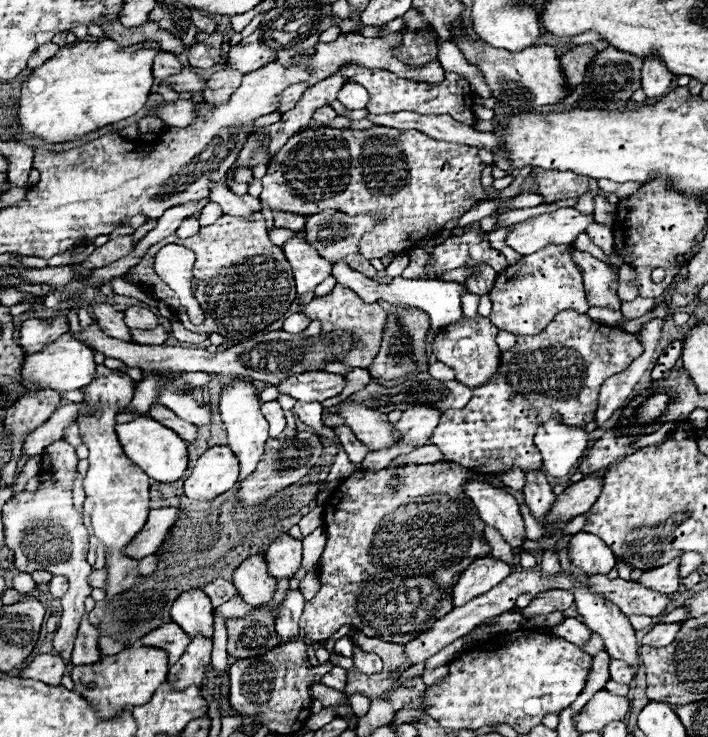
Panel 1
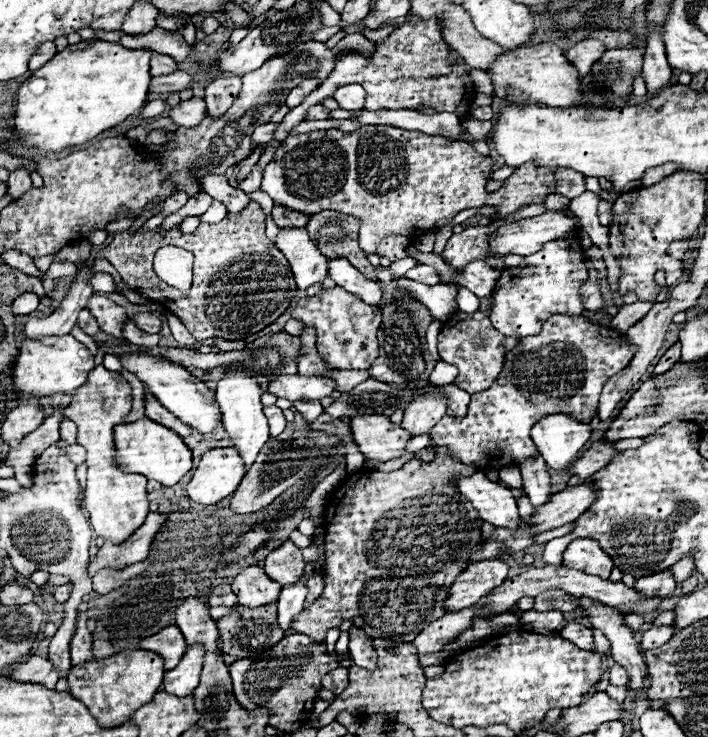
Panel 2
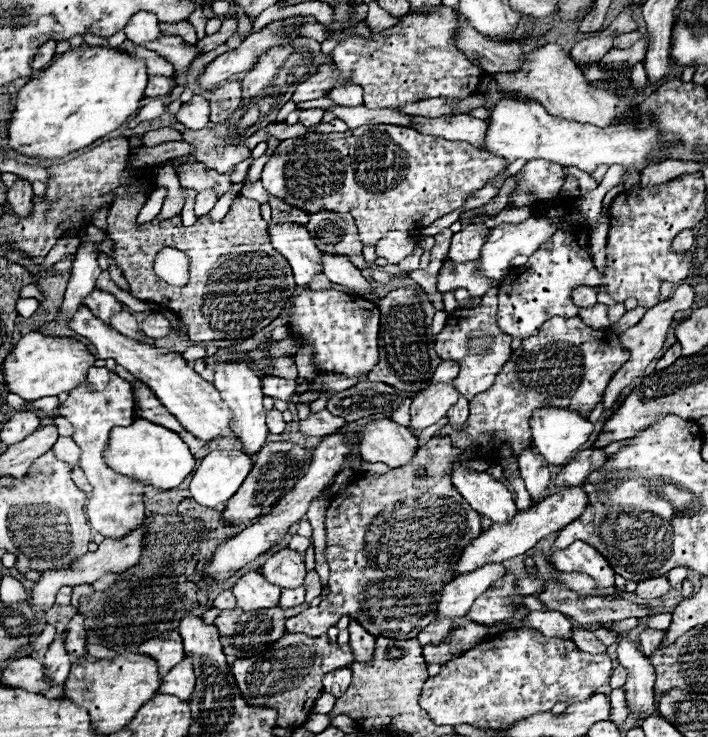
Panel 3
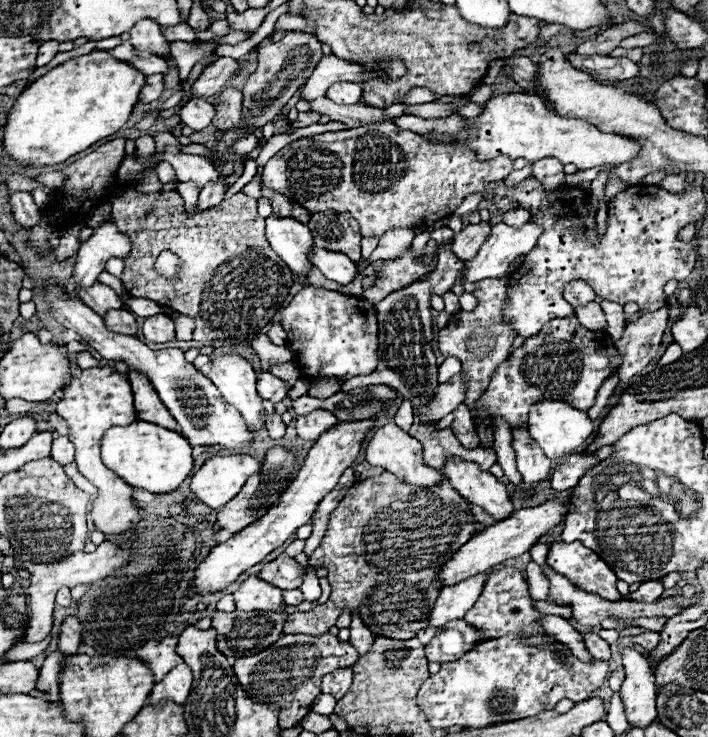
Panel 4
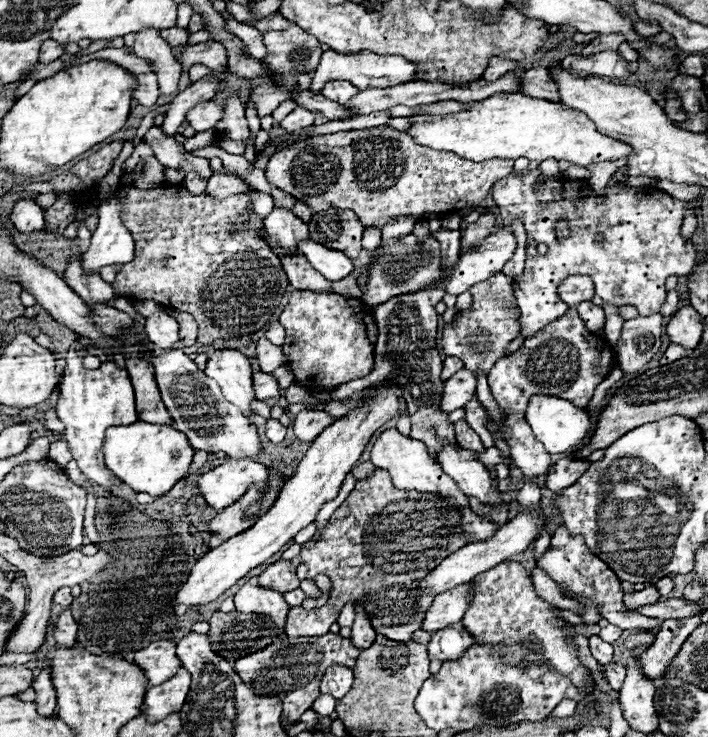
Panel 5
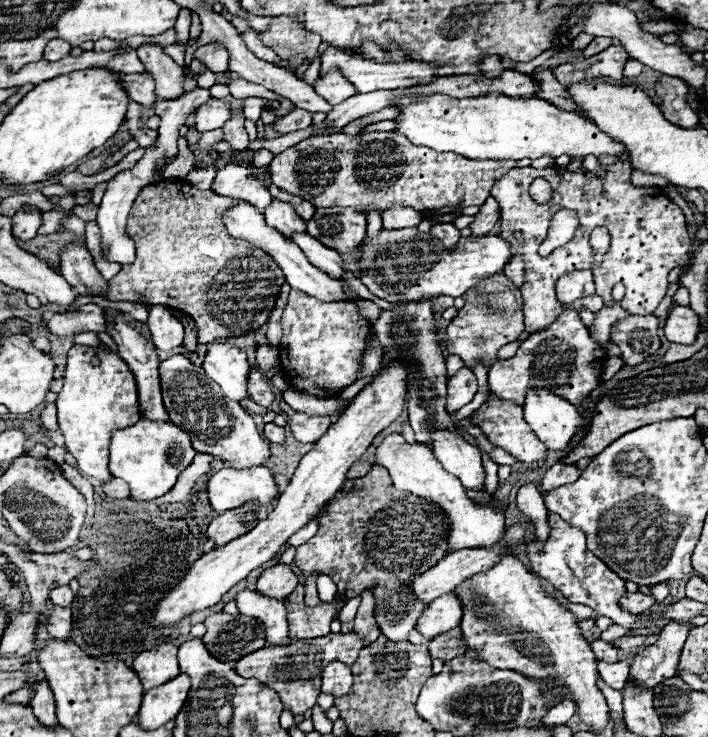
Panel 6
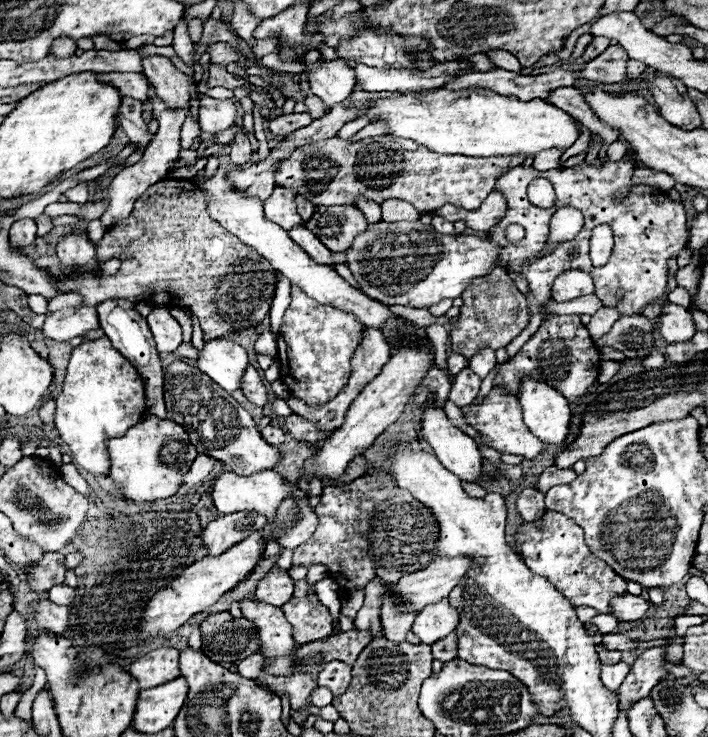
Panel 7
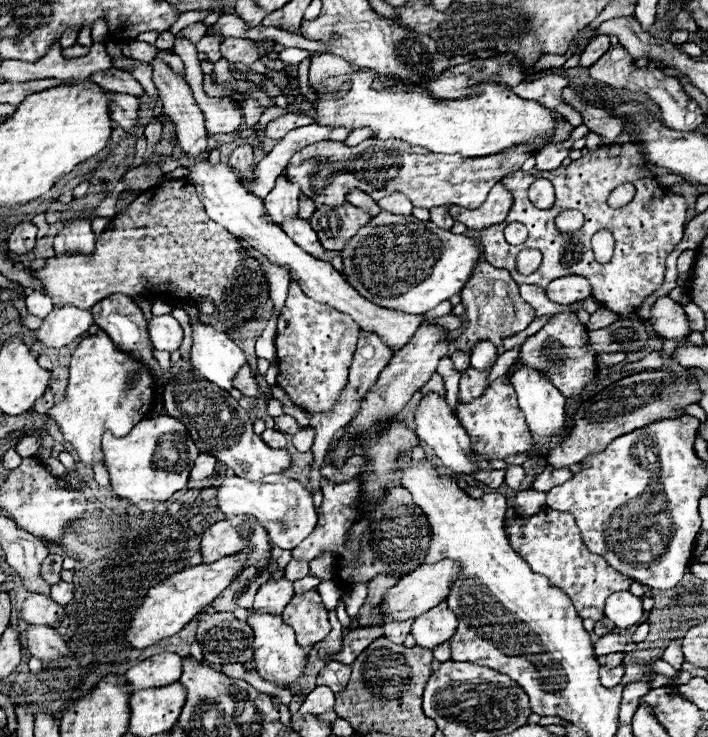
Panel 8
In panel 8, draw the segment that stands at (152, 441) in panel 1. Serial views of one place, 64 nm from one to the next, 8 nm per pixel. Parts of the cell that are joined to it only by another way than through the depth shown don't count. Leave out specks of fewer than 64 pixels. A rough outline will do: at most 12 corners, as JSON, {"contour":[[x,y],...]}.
{"contour":[[160,412],[124,438],[106,432],[118,498],[166,502],[200,454],[188,428]]}

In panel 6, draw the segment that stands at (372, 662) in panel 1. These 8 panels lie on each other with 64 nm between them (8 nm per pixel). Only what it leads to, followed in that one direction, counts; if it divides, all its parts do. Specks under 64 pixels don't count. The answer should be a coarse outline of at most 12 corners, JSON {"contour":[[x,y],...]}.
{"contour":[[372,590],[362,594],[354,632],[366,646],[380,636]]}

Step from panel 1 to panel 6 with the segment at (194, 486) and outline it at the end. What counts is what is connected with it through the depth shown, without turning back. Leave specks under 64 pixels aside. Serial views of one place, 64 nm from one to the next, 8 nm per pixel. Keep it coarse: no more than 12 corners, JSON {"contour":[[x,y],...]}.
{"contour":[[222,468],[208,478],[216,512],[246,502],[273,508],[270,468]]}

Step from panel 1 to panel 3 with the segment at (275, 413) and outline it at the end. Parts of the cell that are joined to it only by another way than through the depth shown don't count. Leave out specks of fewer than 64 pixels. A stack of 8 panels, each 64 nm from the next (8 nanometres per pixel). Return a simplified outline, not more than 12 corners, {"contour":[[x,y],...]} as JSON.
{"contour":[[270,410],[268,430],[270,434],[282,434],[286,422],[282,412]]}

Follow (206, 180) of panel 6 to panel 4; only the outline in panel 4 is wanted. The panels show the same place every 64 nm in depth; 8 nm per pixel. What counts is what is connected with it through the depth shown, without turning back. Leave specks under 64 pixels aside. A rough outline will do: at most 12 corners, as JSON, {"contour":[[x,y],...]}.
{"contour":[[180,182],[176,190],[182,194],[188,212],[192,212],[200,186],[194,182]]}

